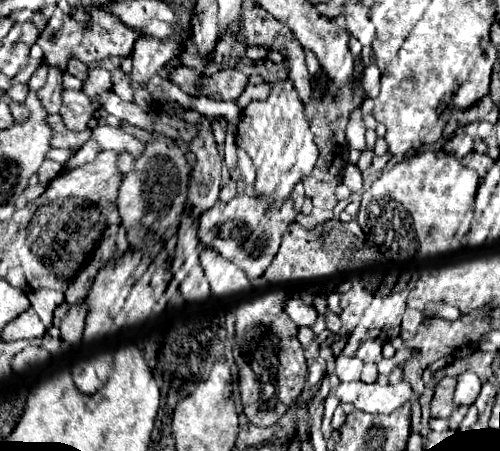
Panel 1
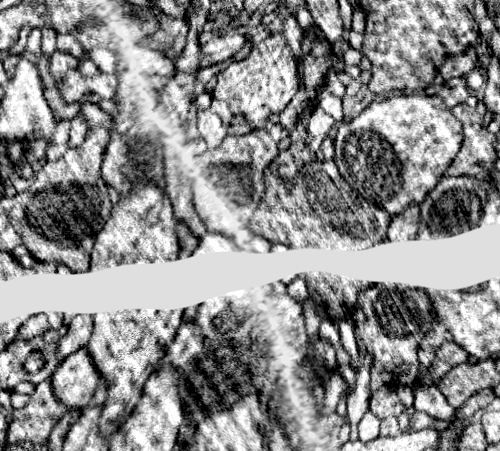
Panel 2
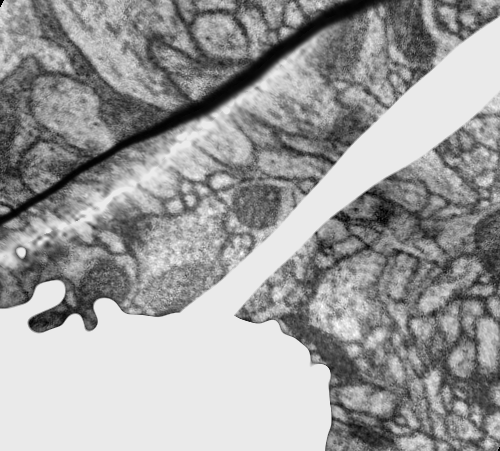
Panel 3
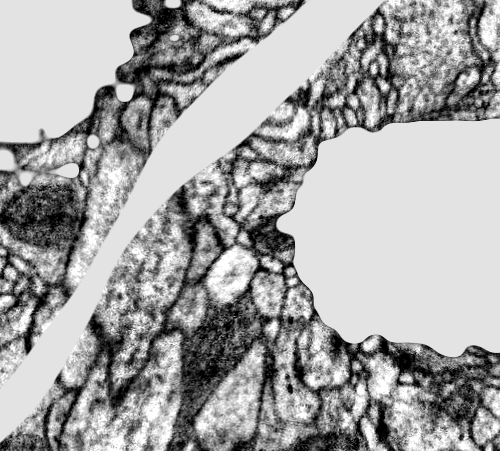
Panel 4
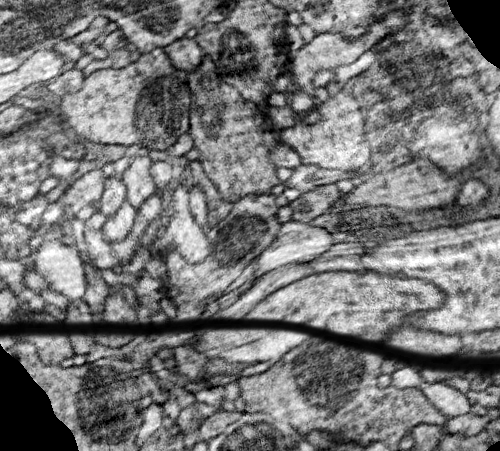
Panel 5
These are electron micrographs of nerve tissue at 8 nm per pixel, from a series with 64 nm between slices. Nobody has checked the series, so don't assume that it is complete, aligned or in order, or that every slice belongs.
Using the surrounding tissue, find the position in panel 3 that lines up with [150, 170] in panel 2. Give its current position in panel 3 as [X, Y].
[333, 129]

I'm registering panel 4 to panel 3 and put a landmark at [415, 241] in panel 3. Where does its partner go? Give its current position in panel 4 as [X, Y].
[182, 78]

